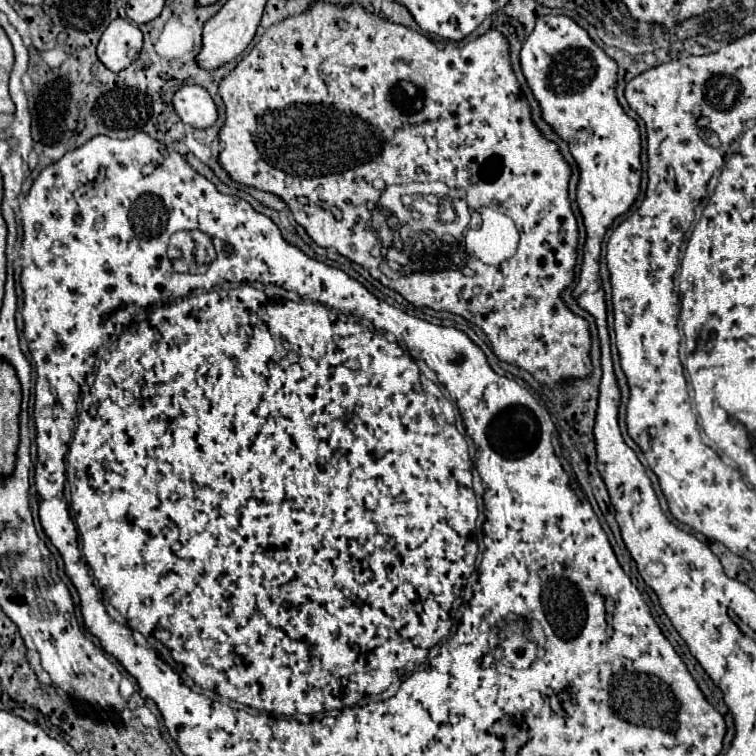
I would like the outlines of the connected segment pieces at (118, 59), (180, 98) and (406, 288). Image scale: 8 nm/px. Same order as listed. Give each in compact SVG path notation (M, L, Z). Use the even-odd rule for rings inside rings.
M115 18L103 32L97 44L99 60L113 72L121 72L137 60L143 48L143 34L139 26L125 18Z
M181 86L173 96L173 106L179 118L193 128L209 128L217 120L217 108L209 92L201 86Z
M315 2L315 6L311 6L311 8L309 8L309 10L305 10L305 12L303 12L303 14L297 14L297 16L291 16L291 18L285 18L285 20L281 20L281 22L279 22L279 24L273 24L273 26L269 26L269 28L267 28L267 30L265 30L265 34L263 34L263 38L261 38L261 40L259 40L259 42L257 42L257 44L255 44L255 46L253 46L253 50L251 50L251 52L249 52L249 54L247 54L247 56L245 56L245 58L243 58L243 60L241 60L241 62L239 62L239 66L237 66L237 68L235 68L235 70L233 70L233 72L229 72L229 74L227 74L227 76L225 76L225 78L223 78L223 80L221 80L221 82L219 82L219 94L221 94L221 98L223 98L223 102L225 102L225 114L227 114L227 118L225 118L225 124L223 124L223 128L221 128L221 132L219 132L219 140L221 140L221 144L223 144L223 150L221 150L221 152L219 152L219 164L221 164L221 166L223 166L223 168L225 168L225 170L227 170L227 174L229 174L229 176L231 176L231 180L233 180L233 182L237 182L237 184L243 184L243 186L253 186L253 188L257 188L257 190L263 190L263 192L271 192L271 194L277 194L277 196L279 196L279 198L283 198L283 202L285 202L285 204L287 204L287 206L289 206L289 210L291 210L291 214L293 214L293 218L295 218L295 222L297 222L297 224L299 224L299 226L303 226L303 228L305 228L305 230L307 230L307 234L309 234L309 236L311 236L311 240L315 240L315 243L316 243L316 244L317 244L317 245L319 245L319 246L320 246L320 247L323 247L323 248L326 248L326 249L328 249L328 248L335 248L335 249L336 249L336 250L337 250L337 251L338 251L338 253L339 253L339 254L341 254L341 255L342 255L342 256L344 256L344 257L346 257L346 258L348 258L348 259L349 259L349 260L351 260L351 261L352 261L352 262L354 262L354 263L357 263L357 264L361 264L361 266L363 266L363 268L365 268L365 270L369 270L369 272L371 272L371 276L373 276L373 278L375 278L375 280L379 280L379 282L381 282L381 284L385 284L385 286L389 286L389 288L391 288L391 290L395 290L395 292L399 292L399 294L401 294L401 296L403 296L403 298L405 298L405 300L407 300L407 302L411 302L411 304L413 304L413 306L429 306L429 308L433 308L433 310L443 310L443 312L453 312L453 314L457 314L457 316L463 316L463 318L465 318L465 320L467 320L467 322L471 322L471 324L475 324L475 326L479 326L479 328L481 328L481 330L483 330L483 332L485 332L485 336L487 336L487 338L489 338L489 342L491 342L491 346L493 346L493 352L495 352L495 354L497 354L497 358L499 358L499 360L503 360L503 362L507 362L507 364L513 364L513 366L519 366L519 368L523 368L523 370L527 370L527 372L529 372L529 374L531 374L531 376L533 376L533 378L535 378L535 380L537 380L537 382L541 382L541 384L547 384L547 386L555 386L555 382L563 382L563 378L585 378L585 376L587 376L587 374L591 374L591 372L593 372L593 364L591 364L591 356L589 356L589 350L591 350L591 332L589 332L589 322L587 322L587 320L585 320L585 318L581 318L581 316L577 316L577 314L573 314L573 312L571 312L571 310L569 310L569 306L567 306L567 304L565 304L565 302L563 302L563 298L561 298L561 294L563 294L563 292L565 292L565 290L567 290L567 286L569 286L569 284L571 284L571 282L573 282L573 278L575 278L575 264L577 264L577 244L579 244L579 228L577 228L577 222L575 222L575 216L573 216L573 210L571 210L571 202L569 202L569 194L567 194L567 184L569 184L569 178L571 178L571 168L569 168L569 164L567 164L567 160L565 160L565 158L563 158L563 154L561 154L561 152L559 152L559 146L557 146L557 144L555 144L555 142L551 142L551 140L547 140L547 138L545 138L545 136L543 136L543 134L541 134L541 130L539 130L539 126L537 126L537 124L535 124L535 122L533 122L533 118L531 118L531 106L529 106L529 102L527 102L527 100L525 100L525 98L523 98L523 94L521 94L521 88L519 88L519 82L517 82L517 76L515 76L515 72L513 72L513 66L511 66L511 60L509 60L509 42L507 42L507 38L505 38L505 36L503 36L503 34L501 34L501 32L499 32L499 30L497 30L497 28L489 28L489 30L487 30L487 32L485 32L485 34L483 34L483 36L479 36L479 38L475 38L475 40L469 40L469 42L467 42L467 44L465 44L465 46L455 46L455 44L453 44L453 42L445 42L445 46L439 46L439 50L435 50L435 42L433 42L433 40L431 40L431 38L429 38L429 36L425 36L425 34L421 34L421 32L417 32L417 30L411 30L411 28L407 28L407 26L403 26L403 24L395 24L395 22L387 22L387 18L375 18L375 14L367 14L367 10L363 10L363 6L359 6L359 2L355 2L355 6L337 6L337 4L331 4L331 2ZM375 178L381 178L381 180L385 180L385 182L387 182L387 186L389 186L389 184L409 184L409 182L411 182L411 180L415 180L415 182L429 182L429 180L441 180L441 182L445 182L445 184L447 184L447 186L461 186L461 188L465 188L465 192L467 192L467 202L469 202L469 206L471 206L471 210L473 210L473 220L471 220L471 228L479 228L479 226L481 226L481 214L479 214L479 212L477 212L477 210L479 210L479 208L483 208L483 206L487 206L487 208L493 208L493 210L497 210L497 212L503 212L503 214L507 214L507 216L509 216L509 218L511 218L511 220L515 220L515 226L517 226L517 232L519 232L519 234L521 234L521 242L519 242L519 250L517 250L517 254L515 254L515 256L513 256L513 258L509 258L509 260L505 260L505 262L503 262L503 264L501 264L501 266L485 266L485 264L484 264L484 263L483 263L483 262L481 262L481 261L479 261L479 260L478 260L478 264L477 264L477 266L475 266L475 274L473 274L473 278L467 278L467 276L463 276L463 274L461 274L461 272L459 272L459 270L443 270L443 272L415 272L415 274L409 274L409 276L401 276L401 278L397 278L397 280L389 280L389 278L387 278L387 276L385 276L385 274L383 274L383 272L381 272L381 270L379 270L379 266L381 266L381 254L379 254L379 252L375 252L375 248L373 248L373 247L374 247L374 245L376 245L376 244L377 244L377 243L379 243L379 240L378 240L378 239L377 239L377 236L376 236L376 235L375 235L375 234L374 234L374 233L373 233L373 232L371 232L371 231L367 231L367 230L366 230L366 228L365 228L365 227L366 227L366 222L367 222L367 218L363 218L363 212L365 212L365 210L363 210L363 208L365 208L365 204L367 204L367 202L369 202L369 200L373 200L373 202L377 202L377 198L379 198L379 192L377 192L377 190L375 190L375 188L373 188L373 186L371 186L371 182L373 182L373 180L375 180ZM321 202L327 202L327 204L329 204L329 206L333 206L333 207L331 207L331 208L330 208L330 211L331 211L331 212L332 212L332 214L331 214L331 212L329 212L329 210L325 210L325 208L323 208L323 206L319 206L319 204L321 204ZM473 286L477 286L477 288L479 288L479 294L475 294L475 292L473 292Z

